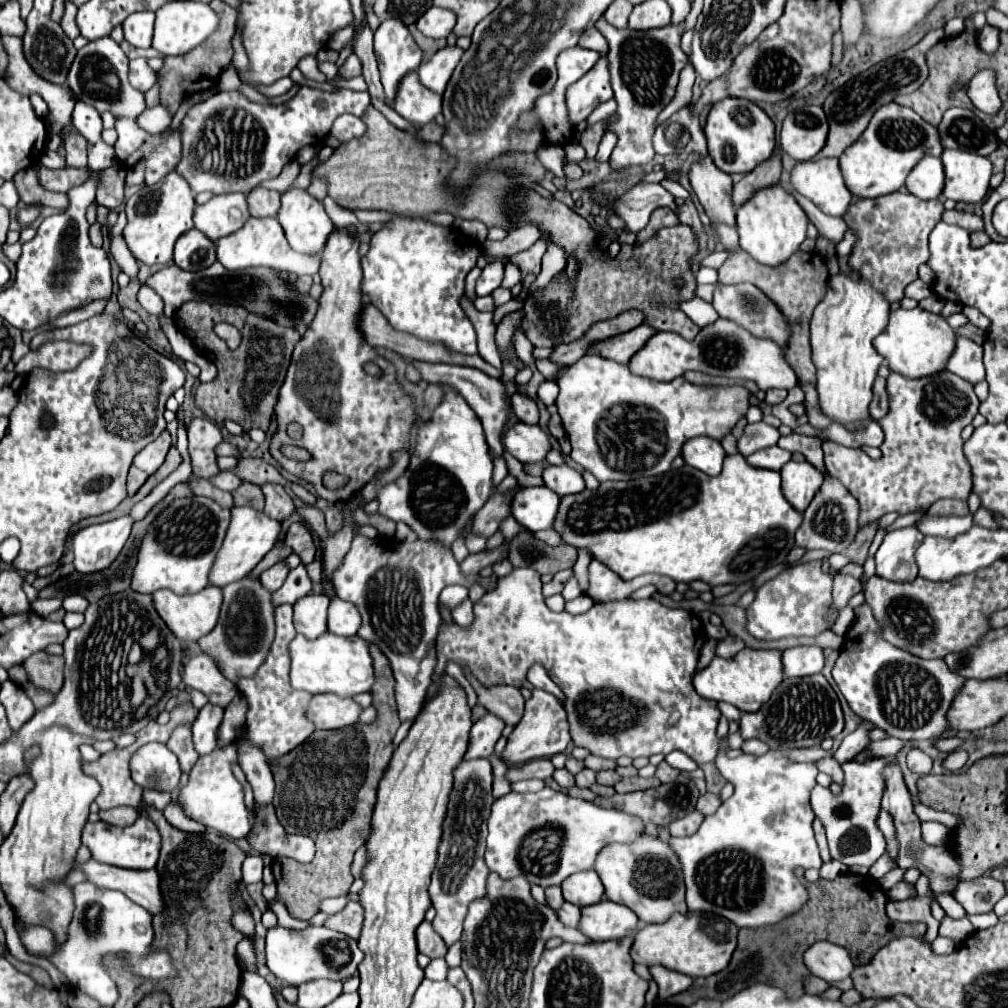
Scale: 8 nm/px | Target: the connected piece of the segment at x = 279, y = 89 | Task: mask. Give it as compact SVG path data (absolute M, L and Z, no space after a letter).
M284 77L271 86L258 85L256 88L258 92L266 97L278 97L289 91L292 85L294 85L292 79L290 77Z

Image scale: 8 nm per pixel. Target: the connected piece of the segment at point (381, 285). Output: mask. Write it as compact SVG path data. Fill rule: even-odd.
M394 215L380 231L372 233L370 249L362 257L362 289L394 329L428 341L440 341L458 353L474 355L478 353L476 333L460 307L464 277L476 265L478 253L482 253L482 245L474 241L456 227Z

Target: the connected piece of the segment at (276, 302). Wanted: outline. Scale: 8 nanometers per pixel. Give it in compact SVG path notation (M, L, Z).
M176 265L164 267L156 273L152 273L146 279L146 285L154 289L164 299L164 313L172 317L172 313L178 309L178 305L186 301L210 301L210 297L218 303L230 303L230 305L244 305L248 311L260 313L264 317L272 317L272 321L284 325L284 327L298 327L298 325L310 325L310 321L316 315L318 301L314 301L310 295L302 295L300 291L288 287L274 269L270 267L252 267L244 271L228 271L222 265L214 265L206 271L190 273Z

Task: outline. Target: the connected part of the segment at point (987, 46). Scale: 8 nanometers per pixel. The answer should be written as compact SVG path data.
M984 25L978 31L978 43L980 43L980 47L986 53L994 53L998 49L998 35L1000 35L1000 29L996 29L992 25Z

